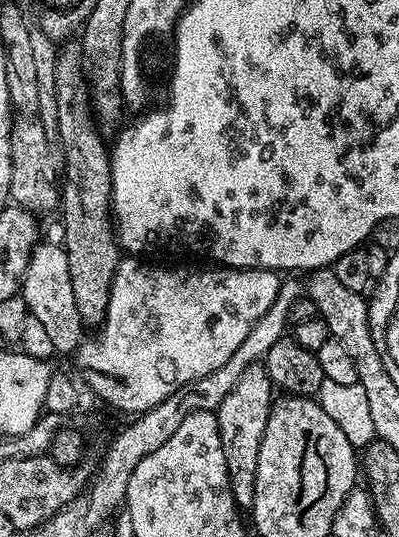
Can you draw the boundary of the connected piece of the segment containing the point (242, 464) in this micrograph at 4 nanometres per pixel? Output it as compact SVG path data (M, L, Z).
M262 363L248 367L236 387L224 395L216 410L218 415L218 434L220 447L224 447L224 463L228 463L228 479L232 489L232 499L236 499L239 510L250 511L254 507L256 495L256 462L260 460L260 439L268 421L272 404L272 384L268 371Z

